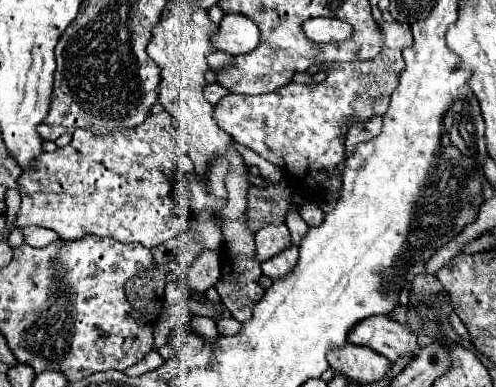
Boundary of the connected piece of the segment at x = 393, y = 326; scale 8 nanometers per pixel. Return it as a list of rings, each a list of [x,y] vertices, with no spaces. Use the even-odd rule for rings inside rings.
[[[368,317],[350,329],[348,341],[354,345],[370,347],[372,351],[388,357],[392,363],[402,355],[414,357],[416,333],[408,331],[404,323],[390,317]]]

